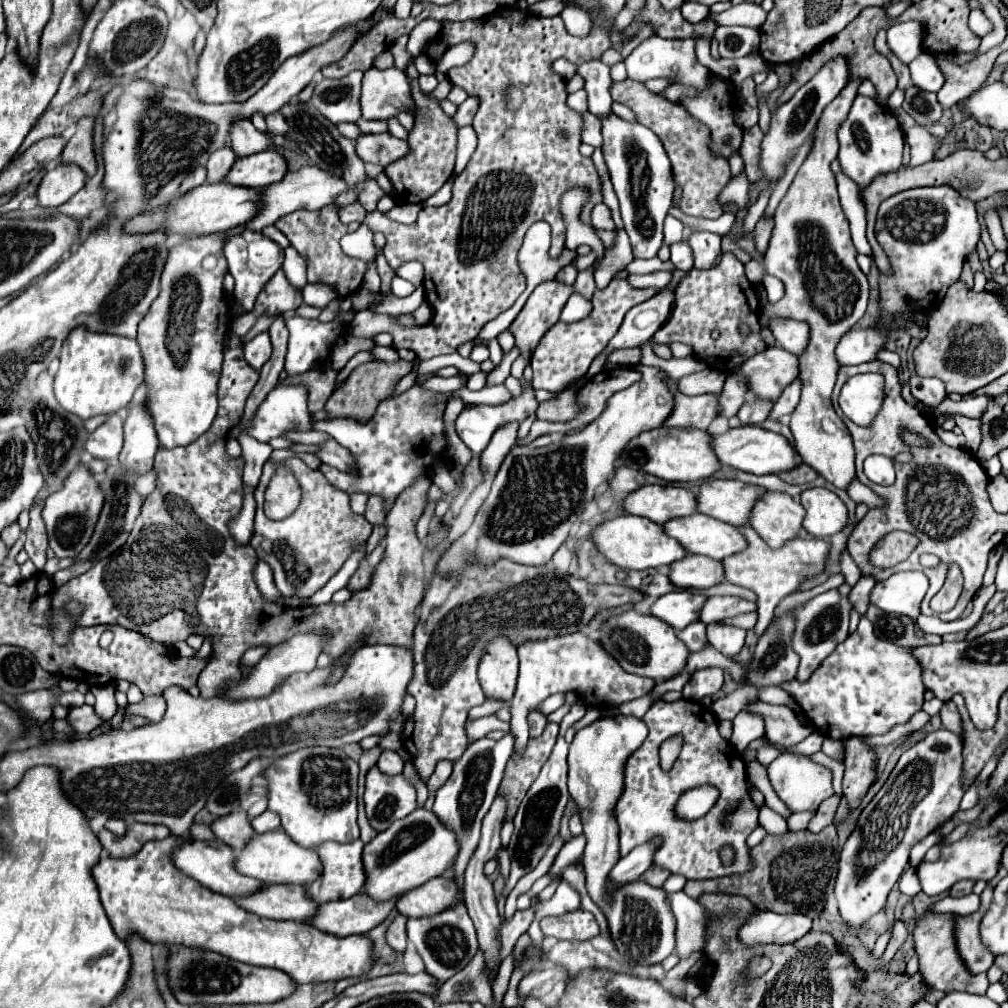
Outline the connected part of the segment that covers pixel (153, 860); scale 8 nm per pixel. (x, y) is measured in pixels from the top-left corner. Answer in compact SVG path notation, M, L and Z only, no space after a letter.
M183 838L147 842L131 858L107 858L93 868L103 908L119 938L141 934L149 942L187 944L219 952L251 966L269 966L289 974L295 984L359 976L373 964L371 940L365 936L327 936L303 922L275 922L243 912L229 896L211 892L171 864L171 852Z

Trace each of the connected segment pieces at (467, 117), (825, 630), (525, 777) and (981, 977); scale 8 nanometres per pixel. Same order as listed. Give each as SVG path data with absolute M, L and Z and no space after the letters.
M467 98L467 100L459 106L459 112L453 116L453 120L455 120L459 126L471 124L477 108L479 108L479 98Z
M839 590L823 592L795 610L797 626L795 626L795 634L793 634L793 648L801 656L797 676L803 682L807 682L809 676L819 668L819 664L835 650L835 646L847 638L851 610L853 610L853 604L849 602L849 596L841 596Z
M547 722L539 738L529 738L523 754L513 754L509 758L501 786L497 790L497 796L503 796L507 800L505 820L511 820L515 816L527 788L533 784L541 766L547 762L557 742L557 734L559 734L559 724Z
M925 912L923 918L915 926L915 950L919 954L919 970L931 988L937 988L945 994L949 992L969 992L969 994L985 994L989 988L987 974L971 974L967 972L963 960L955 948L953 936L953 914L931 914Z

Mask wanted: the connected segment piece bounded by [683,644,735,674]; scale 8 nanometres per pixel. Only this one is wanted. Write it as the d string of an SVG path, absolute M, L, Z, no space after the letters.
M707 644L703 650L699 650L699 652L695 652L695 654L689 656L683 672L685 672L685 674L687 674L687 672L695 672L695 670L707 668L707 666L719 666L719 668L725 670L725 668L731 668L733 664L735 664L733 660L729 660L729 658L723 656L723 654L719 654L711 644Z

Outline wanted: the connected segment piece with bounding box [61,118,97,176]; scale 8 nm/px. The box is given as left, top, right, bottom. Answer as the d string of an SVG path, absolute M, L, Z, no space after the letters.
M81 118L77 122L77 130L73 138L67 142L61 154L63 162L79 164L87 172L87 176L93 176L97 172L97 160L93 152L93 126L95 126L95 118Z

